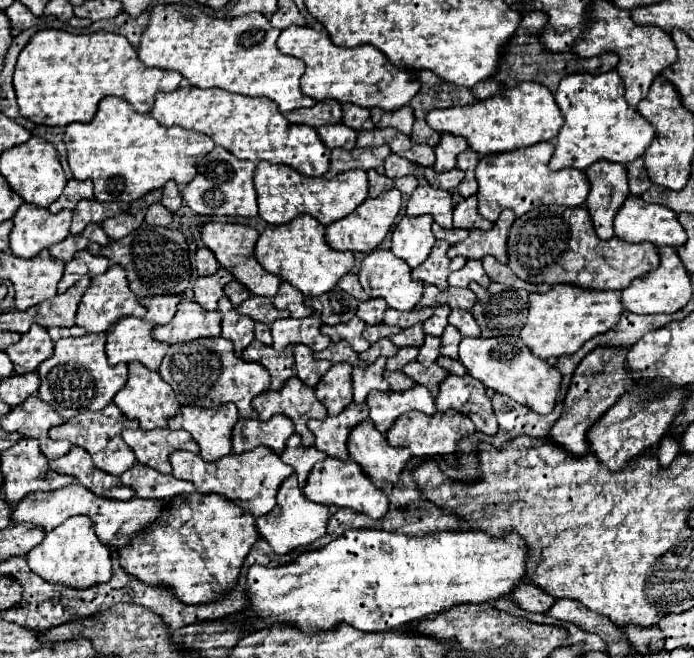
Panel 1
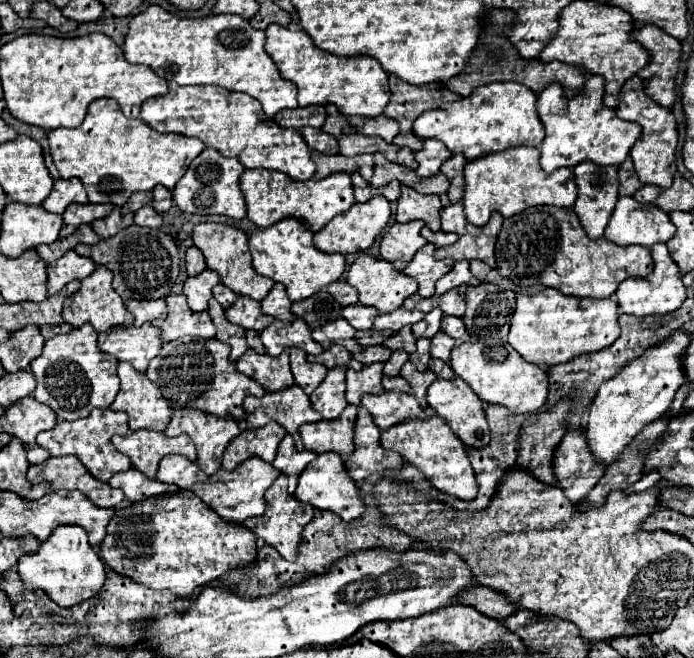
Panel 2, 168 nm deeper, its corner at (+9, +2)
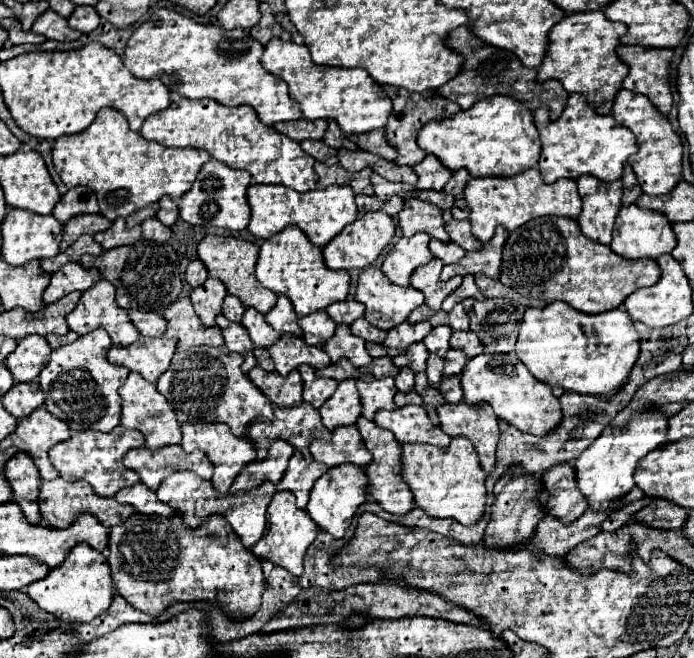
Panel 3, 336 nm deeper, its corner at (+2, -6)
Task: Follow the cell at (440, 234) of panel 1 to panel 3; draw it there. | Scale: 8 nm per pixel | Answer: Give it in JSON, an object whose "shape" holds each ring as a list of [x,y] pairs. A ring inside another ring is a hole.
{"shape":[[[431,239],[429,251],[433,253],[433,257],[441,259],[445,265],[457,263],[457,261],[465,255],[465,251],[463,251],[459,245],[455,245],[455,243],[441,243],[441,241],[437,241],[437,239]]]}

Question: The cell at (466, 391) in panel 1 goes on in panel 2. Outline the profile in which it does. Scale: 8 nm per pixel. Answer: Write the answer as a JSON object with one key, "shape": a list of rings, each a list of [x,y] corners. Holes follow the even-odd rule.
{"shape":[[[454,377],[454,379],[436,379],[430,385],[428,391],[428,405],[452,427],[452,431],[464,441],[464,445],[468,447],[486,447],[490,441],[490,429],[484,417],[484,405],[482,399],[478,399],[478,395],[474,395],[474,391],[470,389],[470,385],[466,385],[466,381]]]}

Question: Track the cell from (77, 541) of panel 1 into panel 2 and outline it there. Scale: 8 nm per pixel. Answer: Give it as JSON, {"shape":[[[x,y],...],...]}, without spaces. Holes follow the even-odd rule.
{"shape":[[[62,525],[54,529],[54,535],[40,543],[36,553],[22,555],[18,561],[18,573],[26,589],[42,589],[60,607],[72,607],[94,593],[98,593],[106,581],[106,565],[86,539],[86,529],[78,525]]]}

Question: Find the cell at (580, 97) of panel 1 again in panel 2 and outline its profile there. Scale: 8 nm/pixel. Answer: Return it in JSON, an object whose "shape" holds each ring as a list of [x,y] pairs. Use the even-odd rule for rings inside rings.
{"shape":[[[592,75],[586,81],[584,91],[572,99],[568,99],[556,83],[554,87],[546,87],[546,91],[538,95],[538,115],[546,129],[546,137],[540,147],[540,165],[546,173],[560,167],[576,167],[582,161],[592,161],[604,167],[620,165],[628,157],[630,147],[642,135],[638,123],[618,119],[614,109],[604,105],[604,79],[598,75]]]}

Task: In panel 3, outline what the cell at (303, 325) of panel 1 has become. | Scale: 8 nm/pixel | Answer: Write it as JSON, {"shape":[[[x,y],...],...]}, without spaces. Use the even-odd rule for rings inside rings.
{"shape":[[[283,335],[273,347],[269,347],[269,355],[275,363],[275,371],[283,377],[303,363],[315,369],[331,365],[329,355],[321,347],[311,347],[301,337],[295,335]]]}

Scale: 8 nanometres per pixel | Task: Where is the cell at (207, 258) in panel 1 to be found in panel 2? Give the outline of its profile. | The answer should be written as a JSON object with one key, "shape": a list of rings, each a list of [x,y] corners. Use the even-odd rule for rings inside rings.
{"shape":[[[190,247],[188,253],[186,253],[186,269],[188,269],[188,275],[198,275],[206,269],[206,261],[204,261],[204,255],[198,251],[198,247]]]}

